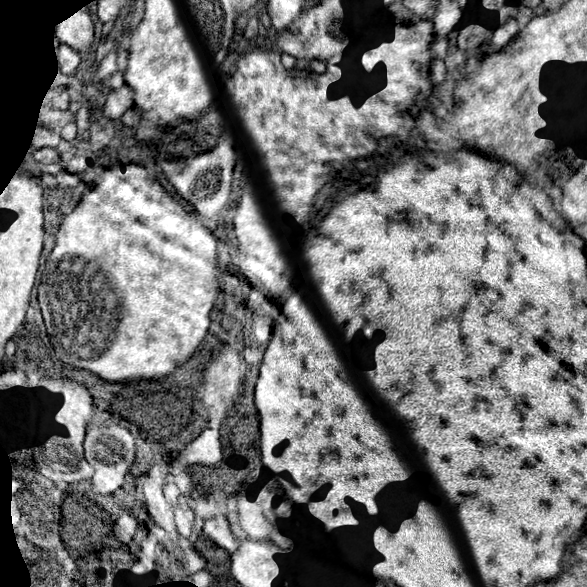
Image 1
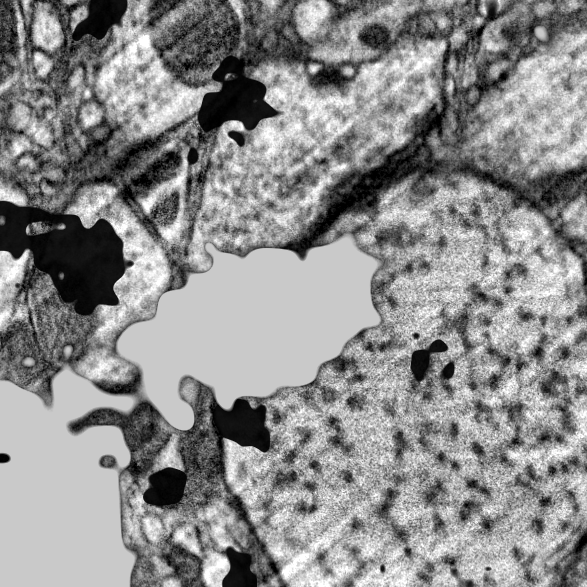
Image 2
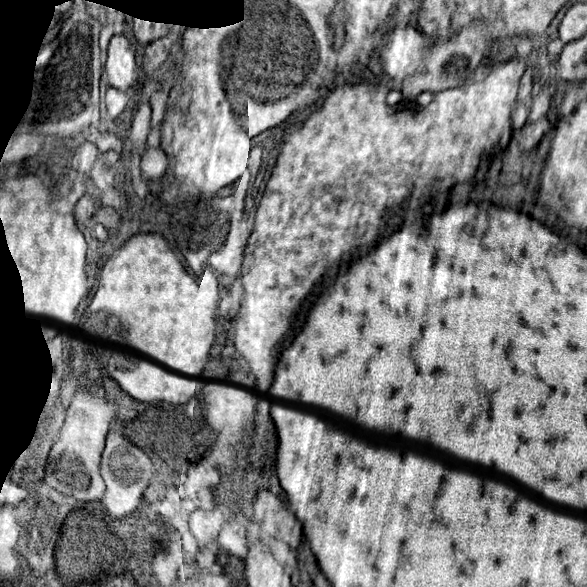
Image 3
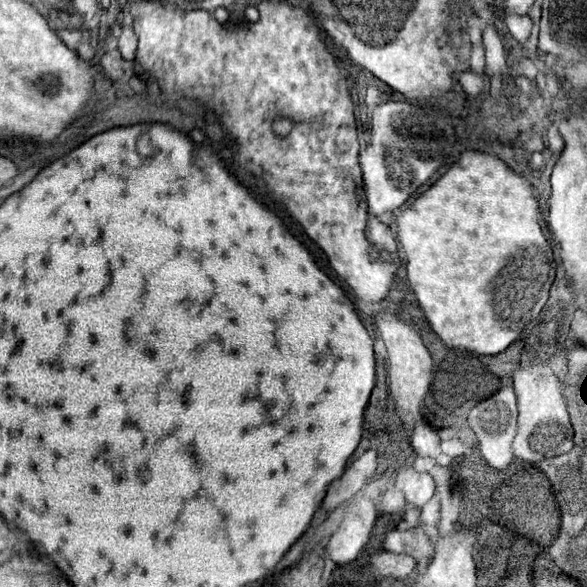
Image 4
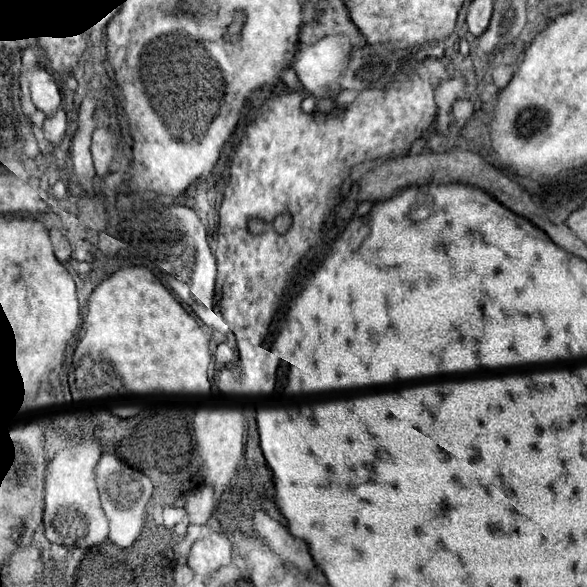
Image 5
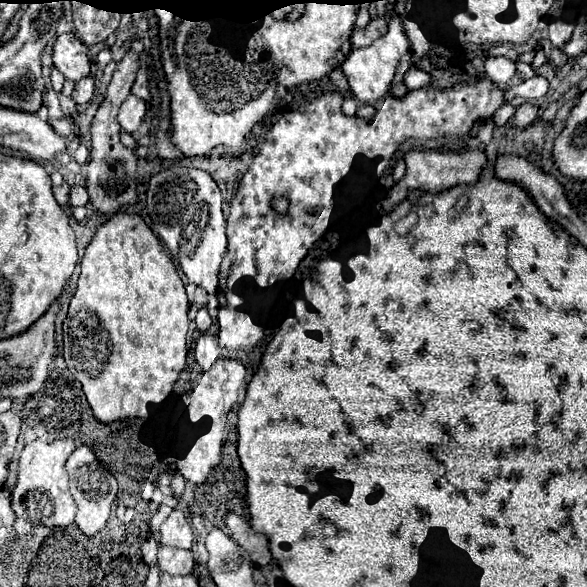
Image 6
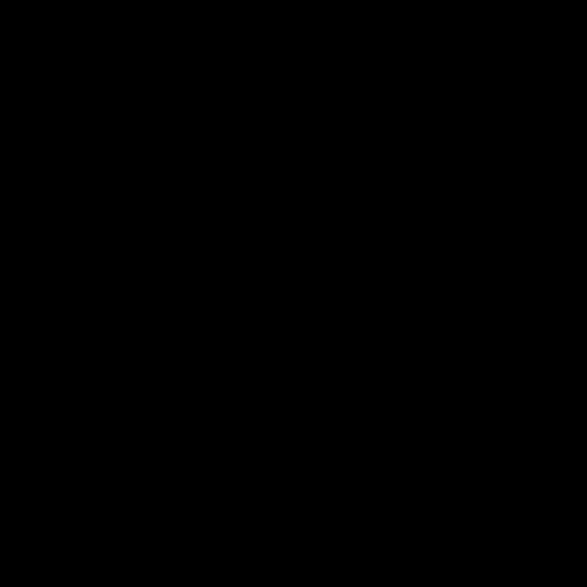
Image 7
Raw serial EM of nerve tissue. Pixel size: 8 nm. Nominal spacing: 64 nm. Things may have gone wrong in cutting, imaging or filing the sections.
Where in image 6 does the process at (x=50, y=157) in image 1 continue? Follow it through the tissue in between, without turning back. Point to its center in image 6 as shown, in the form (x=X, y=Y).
(x=60, y=187)

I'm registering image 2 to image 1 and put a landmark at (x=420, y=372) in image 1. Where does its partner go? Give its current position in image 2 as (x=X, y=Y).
(x=435, y=377)

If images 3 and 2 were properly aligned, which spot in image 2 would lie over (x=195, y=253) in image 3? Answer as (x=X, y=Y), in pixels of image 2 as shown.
(x=144, y=196)

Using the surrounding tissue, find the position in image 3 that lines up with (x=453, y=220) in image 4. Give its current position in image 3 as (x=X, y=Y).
(x=169, y=300)

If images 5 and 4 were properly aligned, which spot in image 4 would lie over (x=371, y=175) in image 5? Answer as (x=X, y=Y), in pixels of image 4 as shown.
(x=193, y=103)

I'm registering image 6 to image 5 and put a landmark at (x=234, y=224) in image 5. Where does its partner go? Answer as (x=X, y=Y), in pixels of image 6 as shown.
(x=255, y=196)

